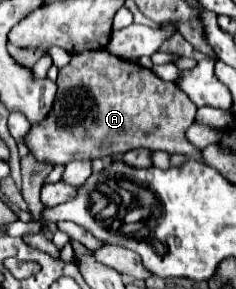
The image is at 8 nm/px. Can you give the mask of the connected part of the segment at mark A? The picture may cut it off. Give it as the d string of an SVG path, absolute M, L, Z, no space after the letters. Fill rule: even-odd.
M92 49L74 53L72 61L58 71L58 91L52 111L40 123L34 123L24 137L24 145L38 161L52 165L64 165L72 159L106 159L116 153L126 153L130 149L150 149L166 151L170 155L186 155L188 159L202 163L202 151L186 139L186 129L194 123L196 105L188 95L174 83L156 77L150 69L120 59L106 49Z

